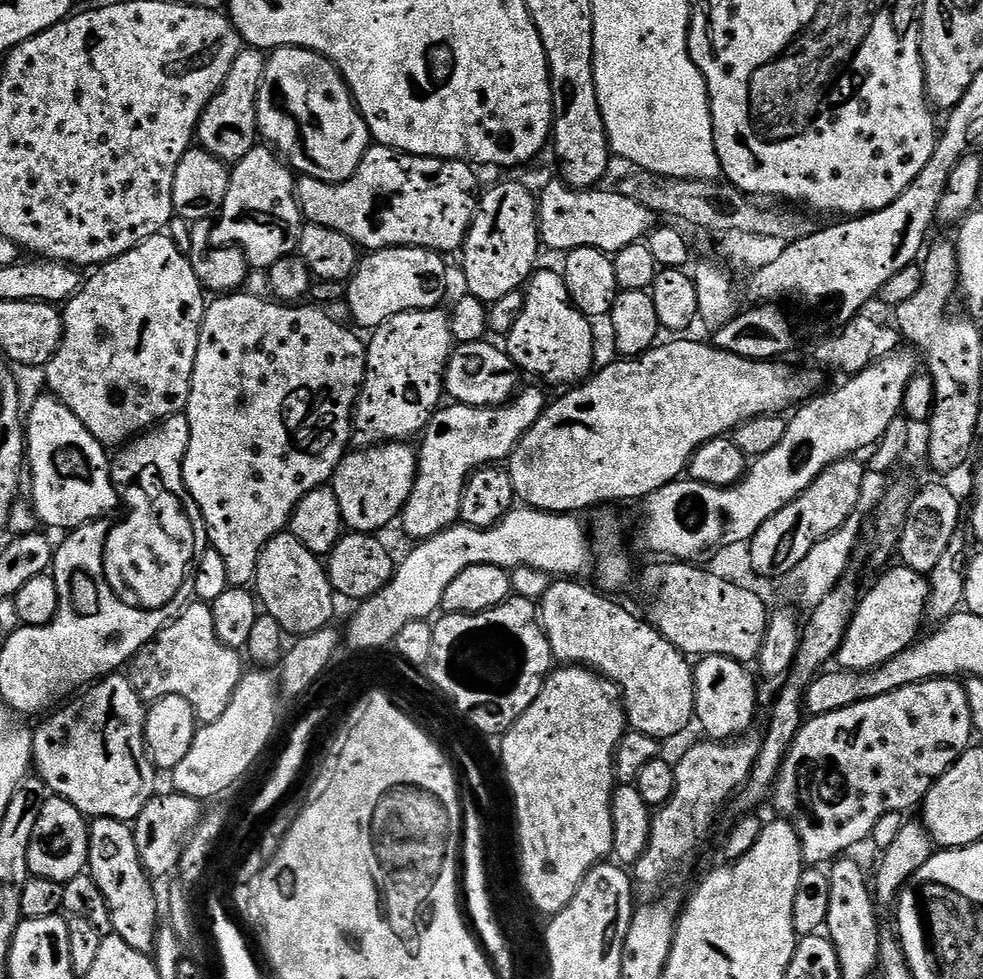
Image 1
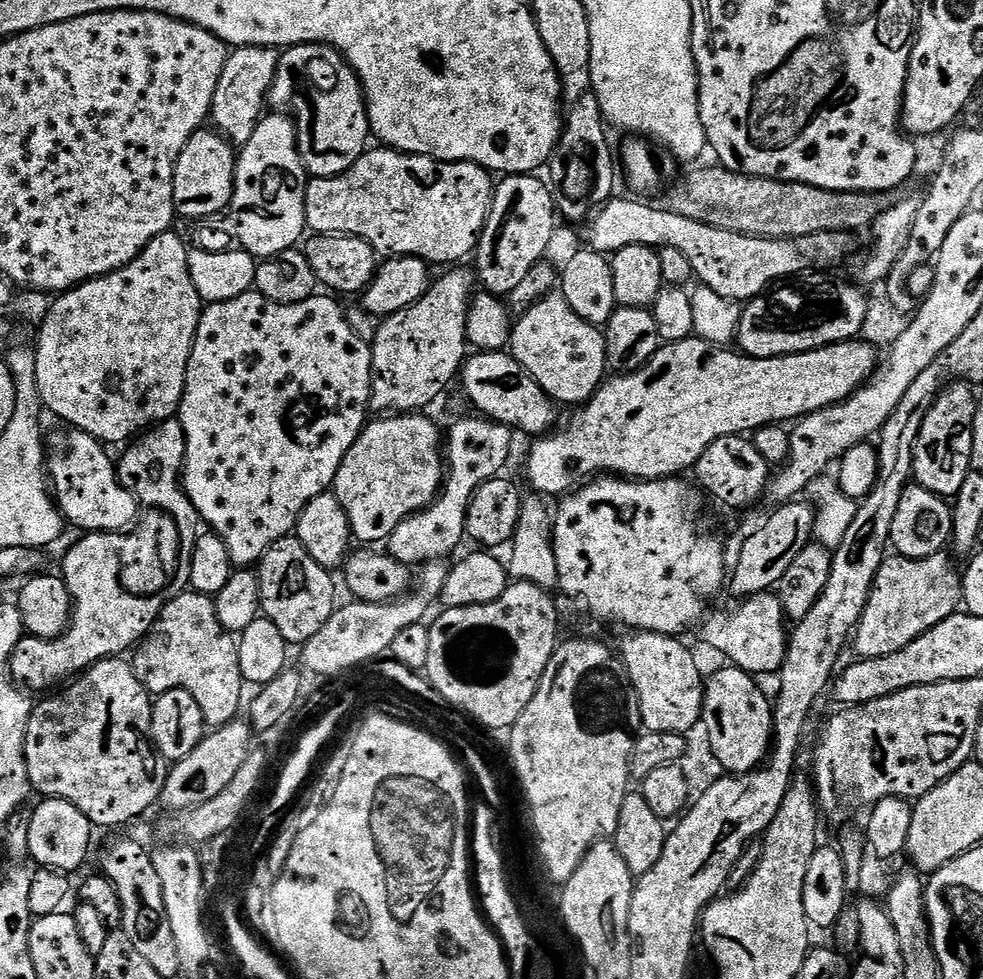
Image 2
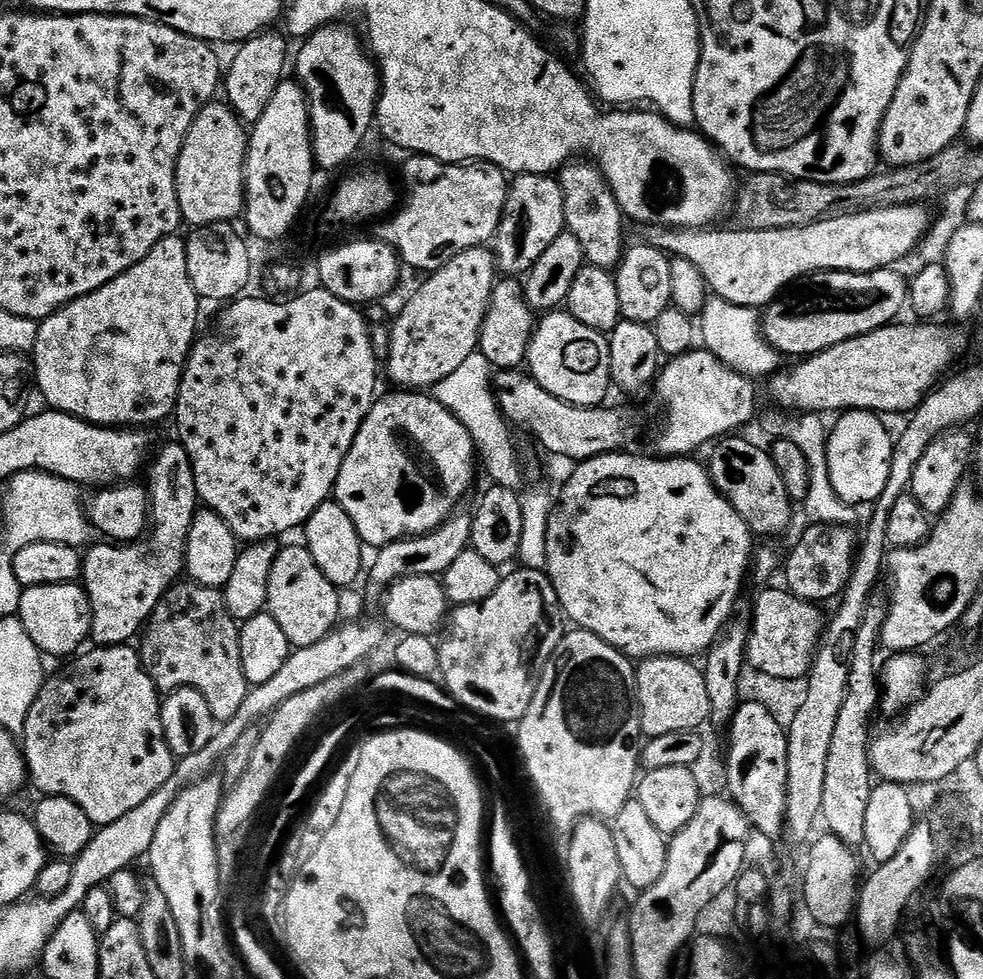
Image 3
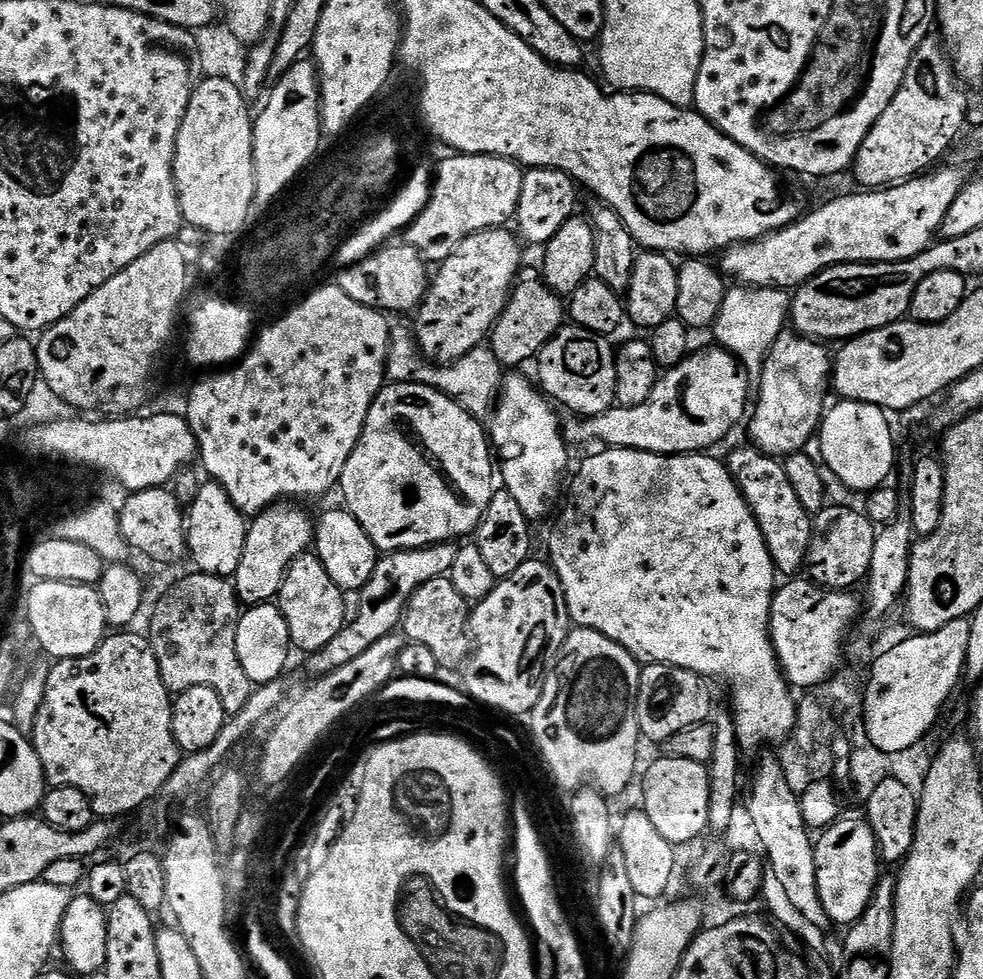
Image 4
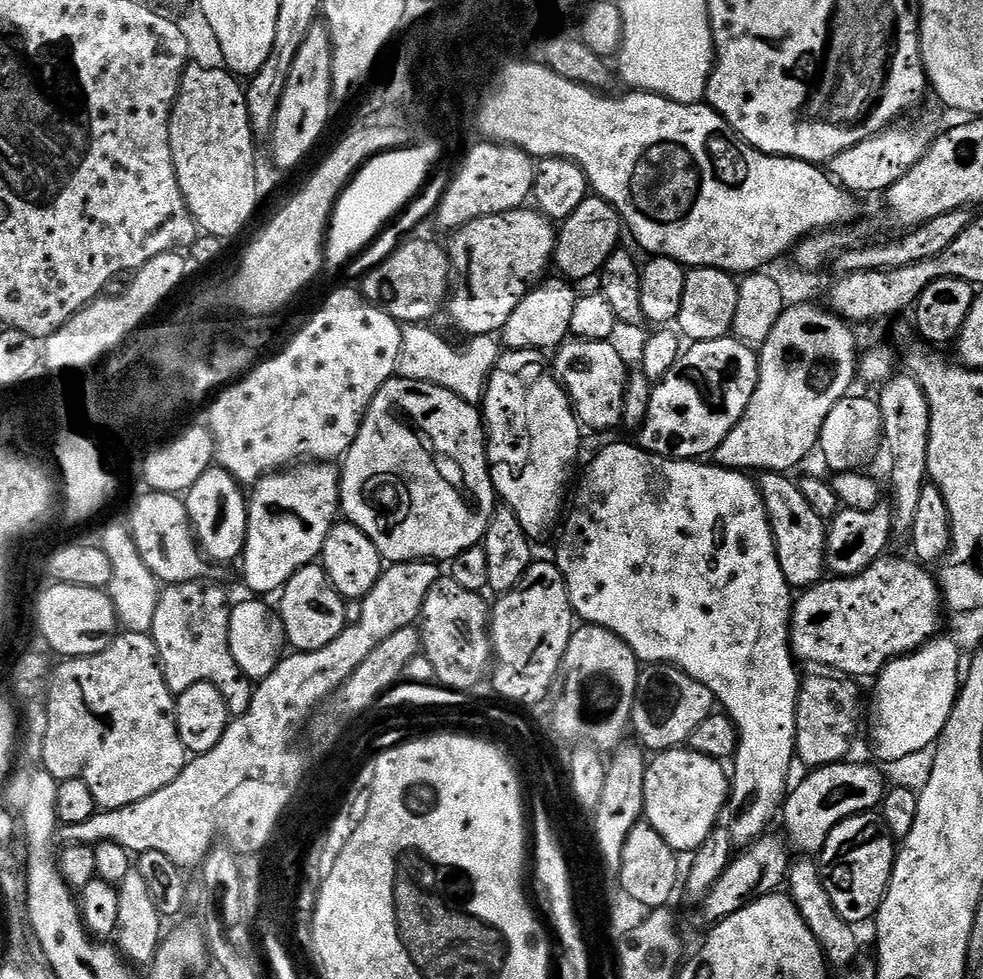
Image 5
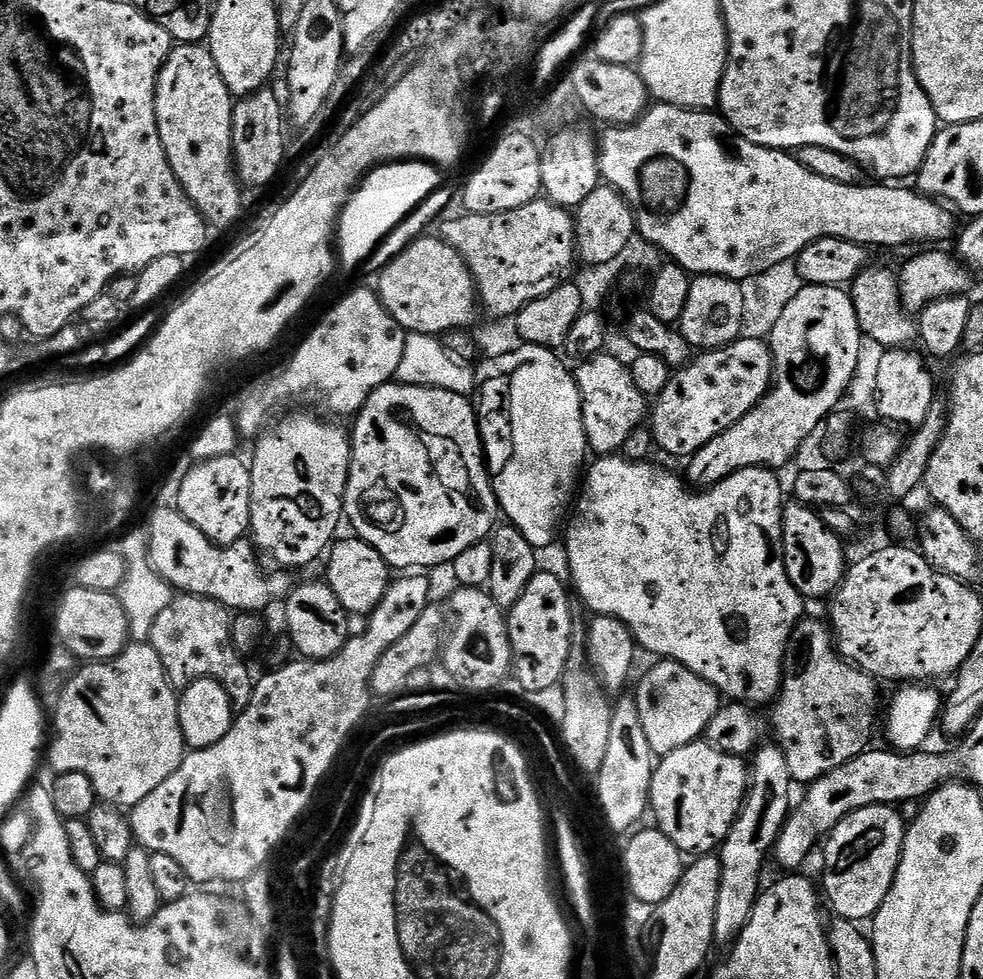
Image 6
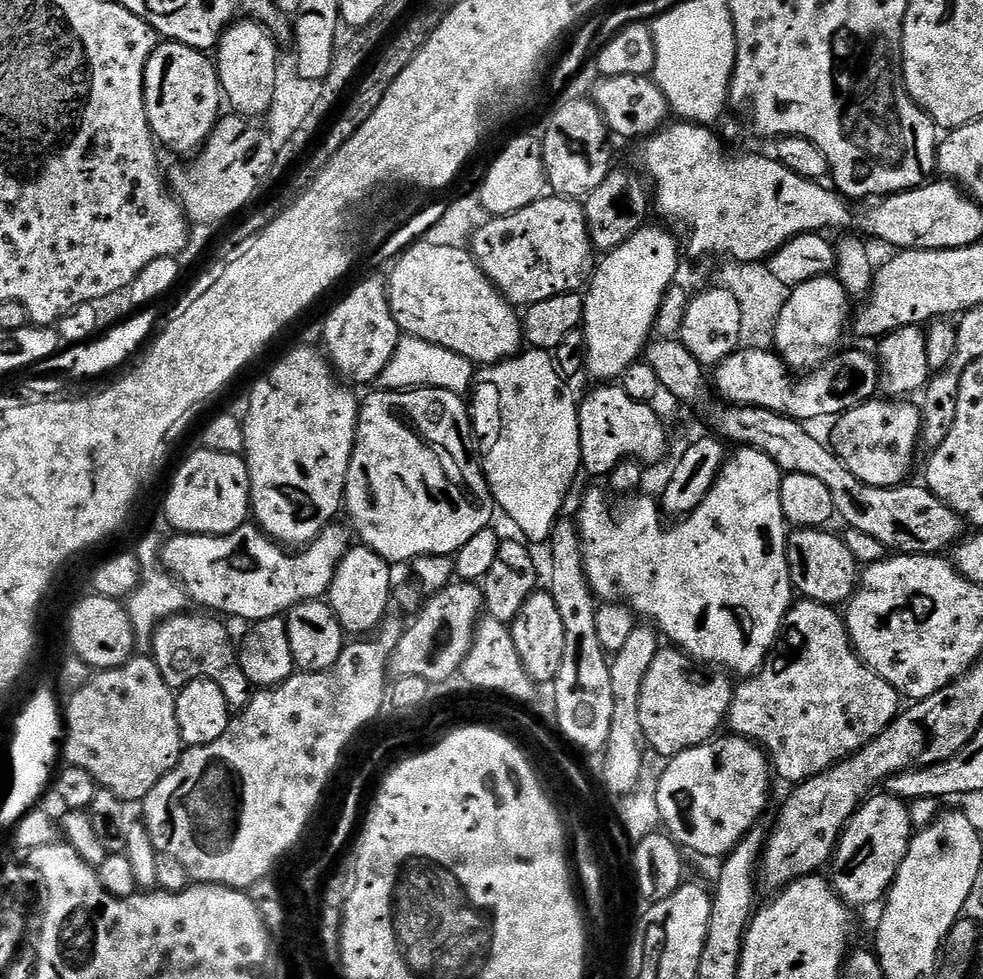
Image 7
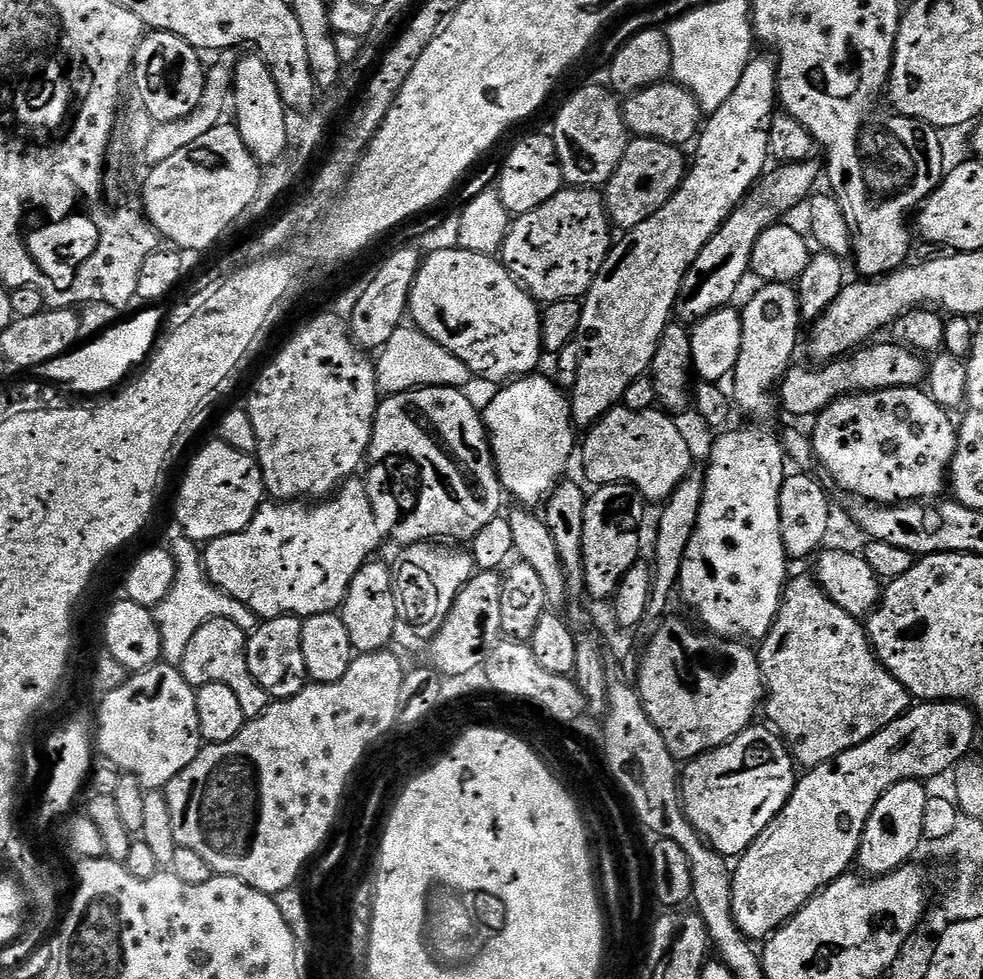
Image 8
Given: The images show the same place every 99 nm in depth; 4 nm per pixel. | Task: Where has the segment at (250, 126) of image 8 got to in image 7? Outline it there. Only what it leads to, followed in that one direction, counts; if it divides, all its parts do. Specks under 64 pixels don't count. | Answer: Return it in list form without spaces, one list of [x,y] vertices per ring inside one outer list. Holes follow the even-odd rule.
[[[240,18],[224,31],[214,52],[216,72],[220,76],[220,90],[225,101],[233,104],[241,116],[260,118],[267,113],[275,92],[275,72],[282,57],[276,49],[277,37],[264,25],[251,18]]]

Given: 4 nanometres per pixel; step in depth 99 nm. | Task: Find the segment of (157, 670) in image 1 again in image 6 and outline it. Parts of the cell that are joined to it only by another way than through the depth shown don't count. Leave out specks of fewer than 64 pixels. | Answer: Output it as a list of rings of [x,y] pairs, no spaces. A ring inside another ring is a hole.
[[[180,594],[154,618],[150,643],[158,650],[158,658],[162,658],[173,688],[189,688],[195,680],[216,680],[232,699],[233,709],[242,710],[250,706],[254,676],[248,673],[245,657],[232,640],[233,619],[230,609],[217,600]]]

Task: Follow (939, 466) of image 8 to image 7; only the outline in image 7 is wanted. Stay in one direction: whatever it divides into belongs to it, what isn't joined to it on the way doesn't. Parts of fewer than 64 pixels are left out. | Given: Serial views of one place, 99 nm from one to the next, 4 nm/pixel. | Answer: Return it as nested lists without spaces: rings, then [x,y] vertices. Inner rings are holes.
[[[873,398],[845,412],[835,421],[832,428],[830,447],[836,457],[844,463],[846,470],[854,474],[854,478],[862,478],[870,486],[879,488],[896,488],[905,483],[912,472],[912,463],[916,460],[916,447],[922,444],[922,429],[920,426],[920,410],[908,398]]]

